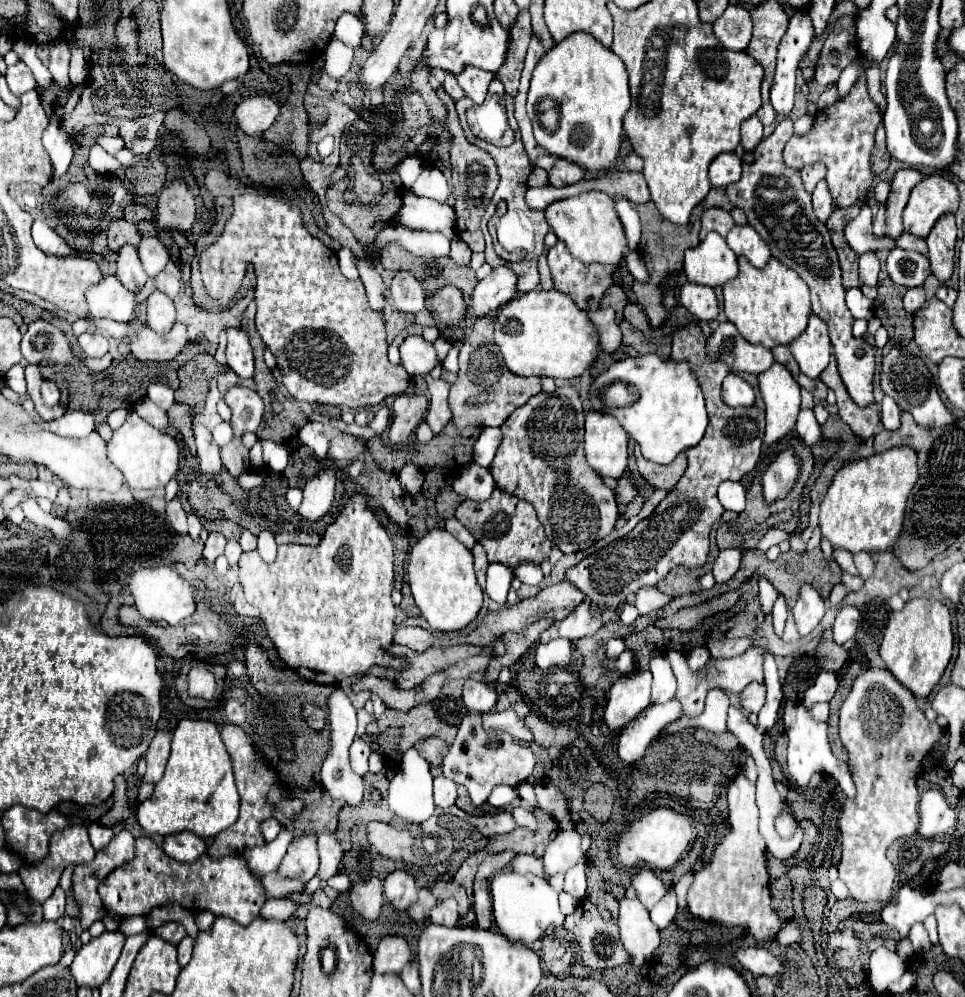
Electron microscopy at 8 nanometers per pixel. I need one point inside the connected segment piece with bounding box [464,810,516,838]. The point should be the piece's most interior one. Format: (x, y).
(491, 824)

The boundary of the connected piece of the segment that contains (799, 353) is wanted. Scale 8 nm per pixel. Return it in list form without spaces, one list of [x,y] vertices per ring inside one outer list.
[[[810,314],[804,334],[790,344],[790,350],[800,370],[810,378],[818,378],[828,366],[832,354],[828,326],[816,314]]]

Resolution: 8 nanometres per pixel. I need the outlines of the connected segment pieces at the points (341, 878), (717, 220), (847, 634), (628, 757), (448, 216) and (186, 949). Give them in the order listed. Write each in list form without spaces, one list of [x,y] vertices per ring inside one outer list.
[[[336,874],[336,876],[332,876],[328,880],[328,886],[334,888],[334,890],[338,890],[338,892],[346,892],[350,888],[350,880],[348,880],[346,874]]]
[[[710,208],[702,214],[702,230],[700,230],[700,238],[704,238],[710,230],[718,232],[722,238],[726,238],[726,234],[732,230],[734,220],[730,216],[730,212],[722,210],[722,208]]]
[[[844,606],[834,622],[834,642],[836,644],[844,644],[848,640],[854,638],[856,628],[858,628],[858,620],[860,620],[860,612],[854,606]]]
[[[674,698],[662,704],[650,703],[646,710],[640,712],[636,720],[632,720],[620,734],[618,742],[618,756],[626,764],[638,762],[650,742],[660,734],[662,726],[676,722],[682,718],[682,704]]]
[[[404,194],[394,220],[414,232],[442,232],[450,240],[456,236],[456,212],[450,204],[432,198]]]
[[[190,936],[182,938],[182,942],[178,944],[178,964],[186,966],[192,958],[192,948],[194,948],[194,940]]]

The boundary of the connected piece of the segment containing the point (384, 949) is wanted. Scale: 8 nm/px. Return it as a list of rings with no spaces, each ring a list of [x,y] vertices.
[[[384,937],[374,952],[374,971],[381,974],[399,974],[410,960],[412,950],[403,937]]]

